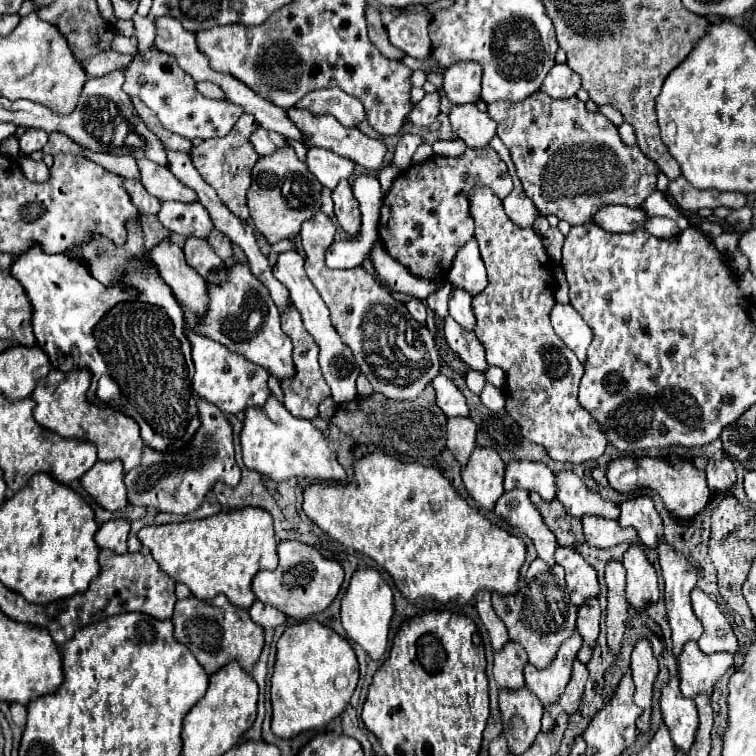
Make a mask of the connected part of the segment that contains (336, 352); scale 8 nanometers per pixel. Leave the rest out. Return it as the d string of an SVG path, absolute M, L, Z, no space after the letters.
M281 252L281 254L277 254L277 264L275 264L273 272L275 272L275 278L289 288L289 292L291 292L291 302L293 302L293 306L299 310L305 330L313 336L315 344L319 346L321 372L323 372L323 378L325 378L327 386L331 388L333 400L335 400L337 404L343 404L343 402L349 402L349 400L353 400L353 398L357 396L357 386L355 386L355 382L357 382L357 376L361 374L361 368L359 368L359 364L355 362L353 352L347 348L347 344L343 344L341 336L335 332L335 326L331 324L331 318L329 318L329 308L327 308L327 304L323 304L319 292L315 290L315 286L313 286L311 280L307 278L303 264L305 264L305 262L303 262L303 258L301 258L297 252Z

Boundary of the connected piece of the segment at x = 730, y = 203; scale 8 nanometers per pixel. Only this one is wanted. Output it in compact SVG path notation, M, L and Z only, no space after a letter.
M683 176L675 178L667 186L669 196L673 202L689 212L697 212L701 208L743 208L747 204L745 194L741 192L721 192L721 190L695 190L693 186L687 184Z

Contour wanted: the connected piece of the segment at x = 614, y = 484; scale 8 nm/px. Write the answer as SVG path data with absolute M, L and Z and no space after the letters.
M617 458L609 462L607 468L609 486L617 492L635 492L635 490L653 490L661 496L665 508L679 520L693 520L705 512L711 500L711 492L707 488L707 478L703 470L697 470L693 462L679 460L679 464L667 464L657 458Z

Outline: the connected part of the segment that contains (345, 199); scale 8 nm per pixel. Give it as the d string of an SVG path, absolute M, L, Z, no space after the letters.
M347 180L339 182L339 186L333 190L333 202L335 202L335 218L339 226L351 236L359 236L359 224L361 224L361 210L359 202L355 200L351 186Z

